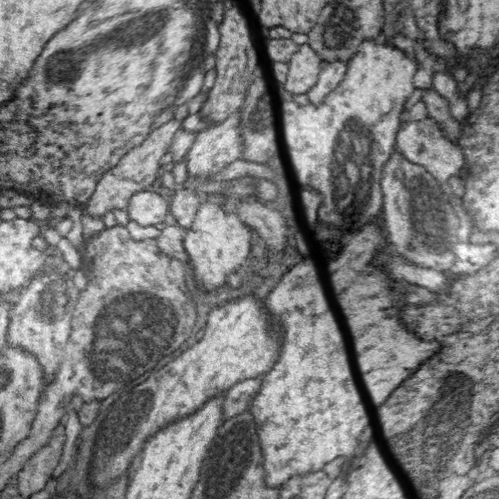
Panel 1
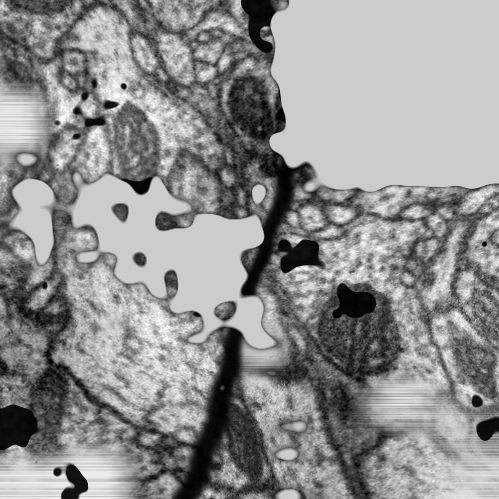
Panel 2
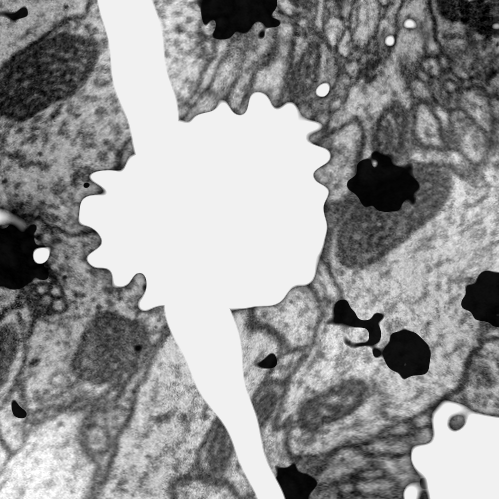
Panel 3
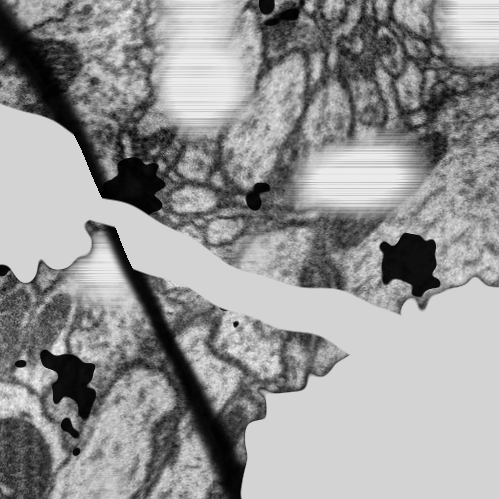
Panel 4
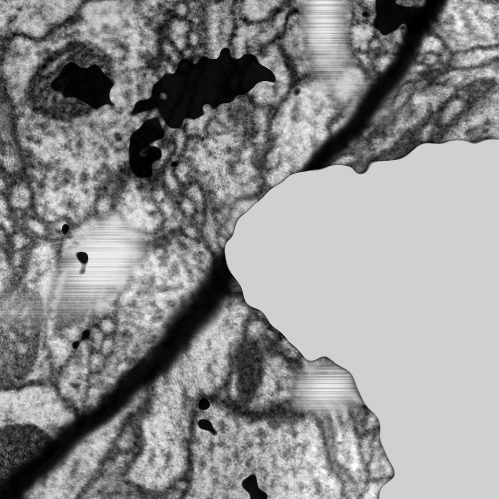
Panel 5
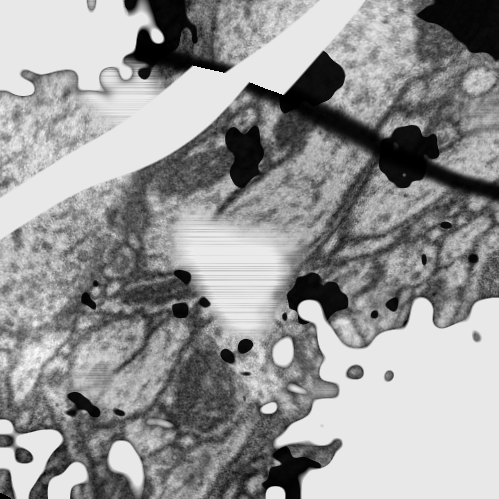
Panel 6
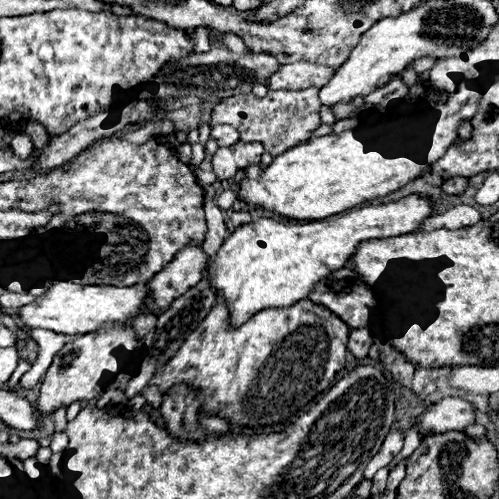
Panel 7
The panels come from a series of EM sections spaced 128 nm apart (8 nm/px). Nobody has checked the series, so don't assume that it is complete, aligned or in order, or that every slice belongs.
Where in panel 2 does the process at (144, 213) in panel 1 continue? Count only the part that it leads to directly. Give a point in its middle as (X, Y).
(312, 215)

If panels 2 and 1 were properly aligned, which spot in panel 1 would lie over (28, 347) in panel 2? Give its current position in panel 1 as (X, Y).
(484, 344)

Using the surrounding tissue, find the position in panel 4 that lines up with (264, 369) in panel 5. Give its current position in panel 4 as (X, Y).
(252, 414)

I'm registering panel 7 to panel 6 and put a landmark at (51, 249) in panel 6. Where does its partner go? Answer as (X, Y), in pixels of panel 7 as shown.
(150, 457)

